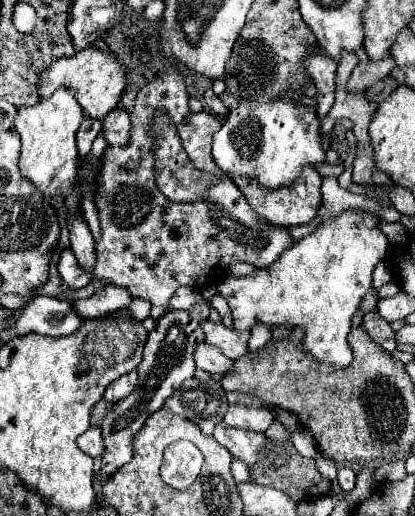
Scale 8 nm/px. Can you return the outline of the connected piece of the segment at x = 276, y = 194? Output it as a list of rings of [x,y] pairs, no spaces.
[[[303,171],[299,179],[291,187],[281,187],[279,191],[263,191],[259,183],[251,183],[251,179],[235,179],[235,175],[227,175],[235,181],[235,185],[247,195],[247,201],[251,201],[253,209],[259,213],[259,217],[267,217],[269,223],[281,225],[281,227],[295,227],[295,225],[305,225],[311,223],[321,207],[321,175],[317,171]]]

